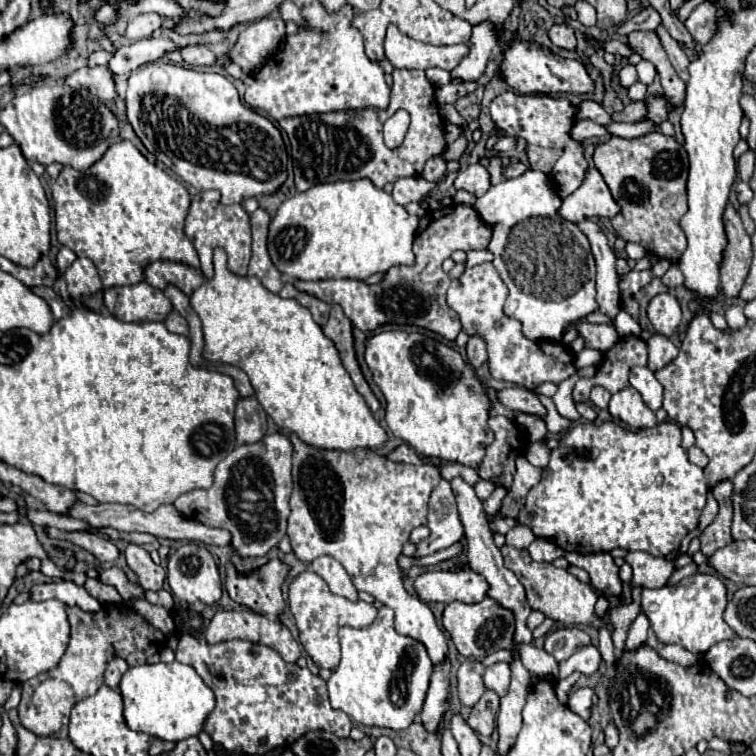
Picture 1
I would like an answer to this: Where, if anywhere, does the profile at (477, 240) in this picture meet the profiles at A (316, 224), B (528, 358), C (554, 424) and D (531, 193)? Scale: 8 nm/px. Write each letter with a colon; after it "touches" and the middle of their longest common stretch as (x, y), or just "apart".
A: touches (412, 251)
B: touches (450, 305)
C: apart
D: touches (483, 223)

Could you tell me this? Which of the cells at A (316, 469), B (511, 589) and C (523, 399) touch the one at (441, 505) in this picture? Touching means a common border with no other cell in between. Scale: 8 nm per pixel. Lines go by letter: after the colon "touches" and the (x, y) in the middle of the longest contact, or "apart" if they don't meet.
A: touches (429, 500)
B: touches (457, 508)
C: apart

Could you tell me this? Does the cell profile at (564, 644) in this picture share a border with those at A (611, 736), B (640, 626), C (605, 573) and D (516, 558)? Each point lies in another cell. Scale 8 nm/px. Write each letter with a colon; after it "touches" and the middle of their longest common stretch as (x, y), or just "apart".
A: apart
B: apart
C: apart
D: touches (569, 625)

